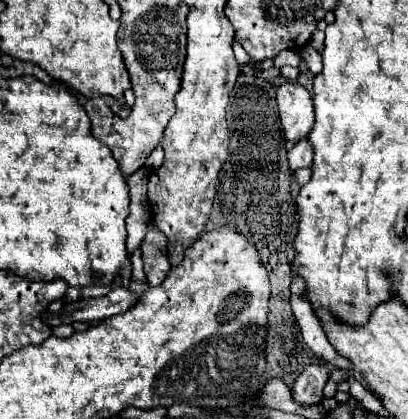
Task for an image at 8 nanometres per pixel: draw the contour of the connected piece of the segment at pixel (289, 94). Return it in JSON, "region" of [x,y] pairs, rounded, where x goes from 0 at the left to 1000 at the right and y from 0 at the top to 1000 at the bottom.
{"region":[[[696,193],[676,217],[686,294],[706,337],[750,332],[770,298],[765,232],[730,193]]]}

